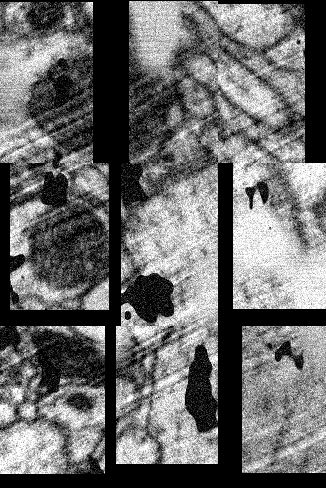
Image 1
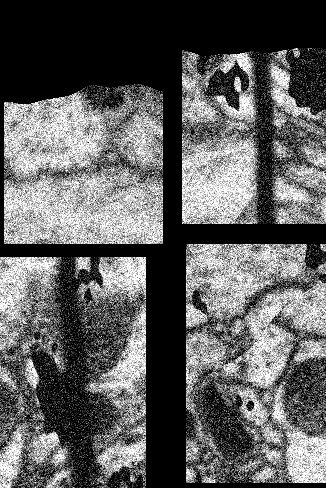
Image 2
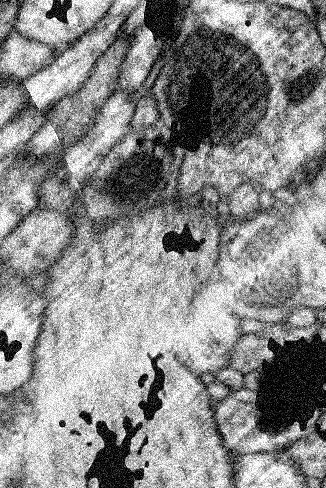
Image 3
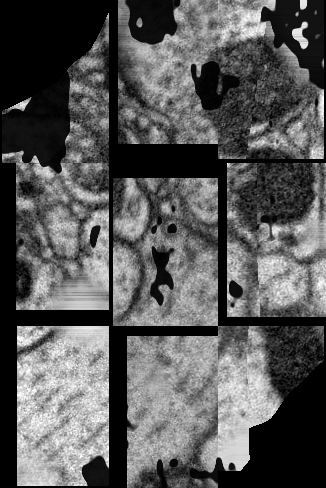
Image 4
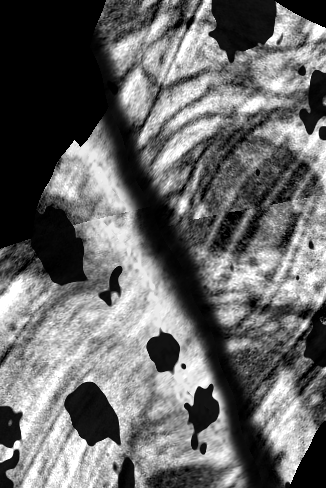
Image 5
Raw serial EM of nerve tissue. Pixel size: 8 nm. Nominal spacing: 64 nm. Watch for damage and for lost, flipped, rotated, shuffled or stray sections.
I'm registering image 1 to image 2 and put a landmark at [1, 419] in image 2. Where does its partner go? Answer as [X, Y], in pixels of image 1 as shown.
[63, 220]

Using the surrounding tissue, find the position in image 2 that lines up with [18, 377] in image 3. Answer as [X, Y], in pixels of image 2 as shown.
[16, 169]

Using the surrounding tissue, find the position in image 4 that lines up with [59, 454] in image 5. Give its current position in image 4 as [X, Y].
[75, 409]

